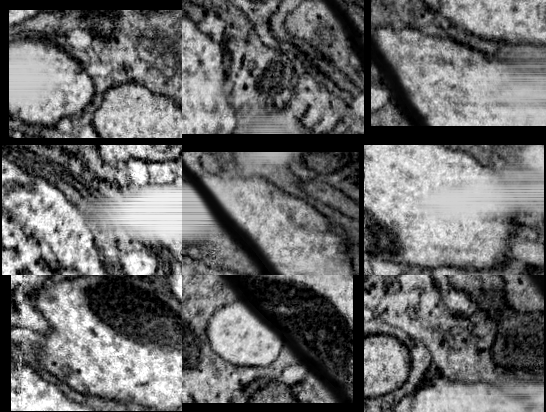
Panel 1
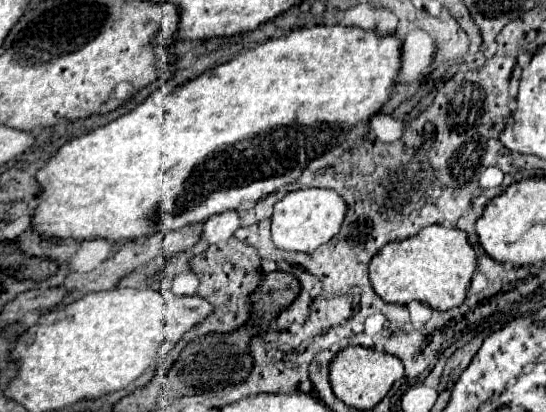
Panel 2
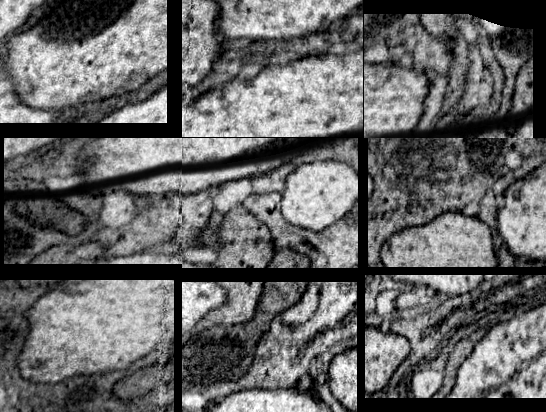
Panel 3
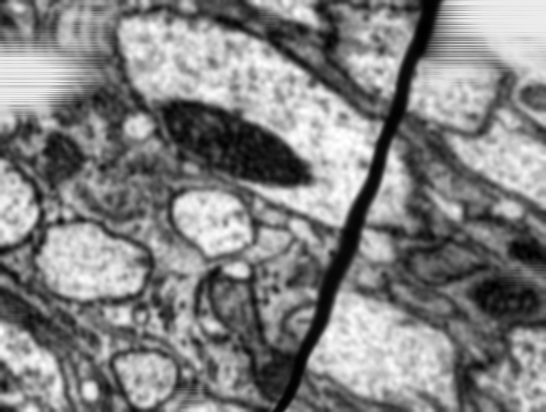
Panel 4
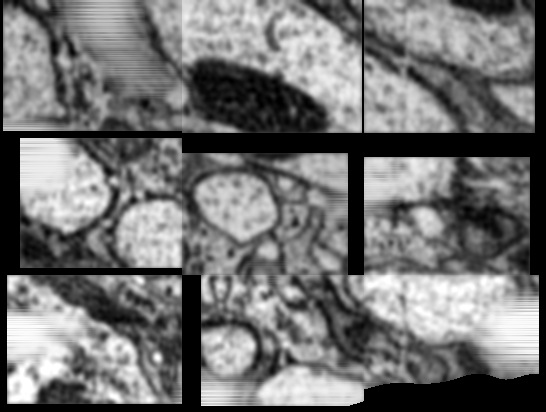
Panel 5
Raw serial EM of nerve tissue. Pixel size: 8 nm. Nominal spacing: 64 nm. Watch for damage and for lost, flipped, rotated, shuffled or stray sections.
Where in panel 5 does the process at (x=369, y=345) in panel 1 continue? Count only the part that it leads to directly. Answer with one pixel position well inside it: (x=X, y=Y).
(x=228, y=349)

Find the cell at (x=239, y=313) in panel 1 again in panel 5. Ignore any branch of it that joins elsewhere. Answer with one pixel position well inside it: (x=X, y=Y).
(x=239, y=203)

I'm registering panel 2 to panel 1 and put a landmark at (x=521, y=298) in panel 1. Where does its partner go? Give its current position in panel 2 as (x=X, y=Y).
(x=224, y=313)

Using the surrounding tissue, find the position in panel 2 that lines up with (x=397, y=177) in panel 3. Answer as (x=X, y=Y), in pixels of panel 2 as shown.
(x=378, y=201)

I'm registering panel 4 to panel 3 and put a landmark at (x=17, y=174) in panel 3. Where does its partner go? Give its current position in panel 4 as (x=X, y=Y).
(x=511, y=209)

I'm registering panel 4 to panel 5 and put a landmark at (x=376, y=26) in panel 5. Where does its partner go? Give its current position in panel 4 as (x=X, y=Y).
(x=350, y=73)

